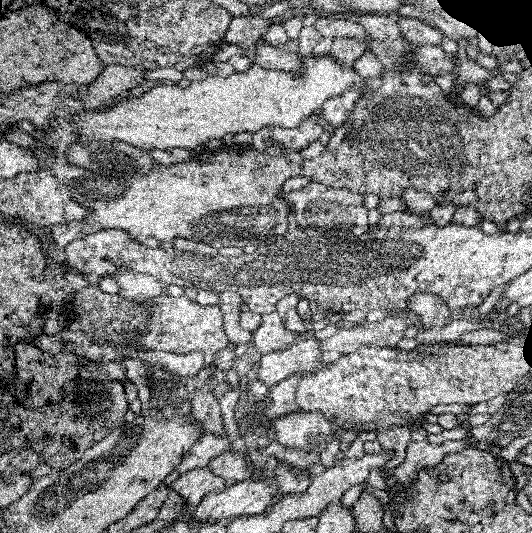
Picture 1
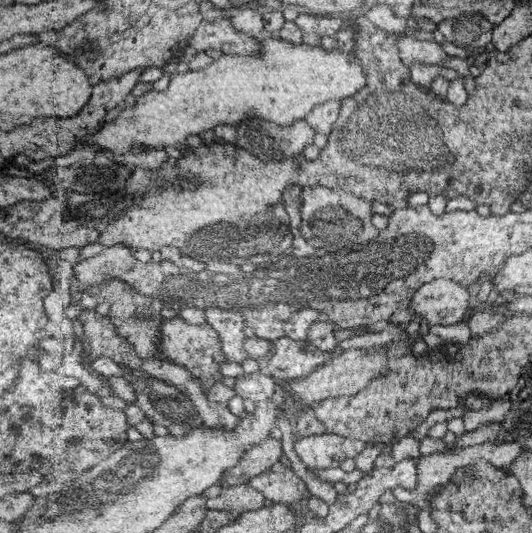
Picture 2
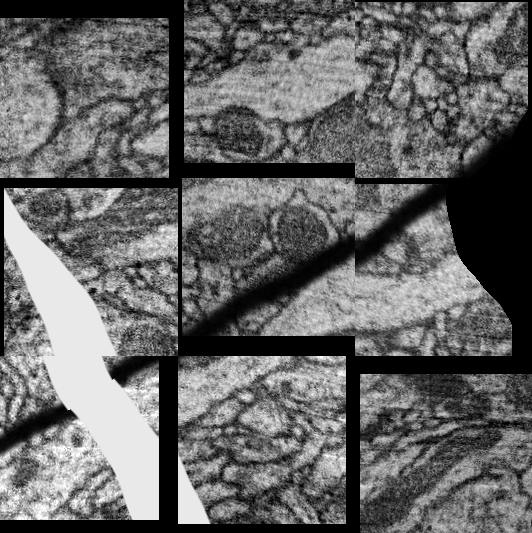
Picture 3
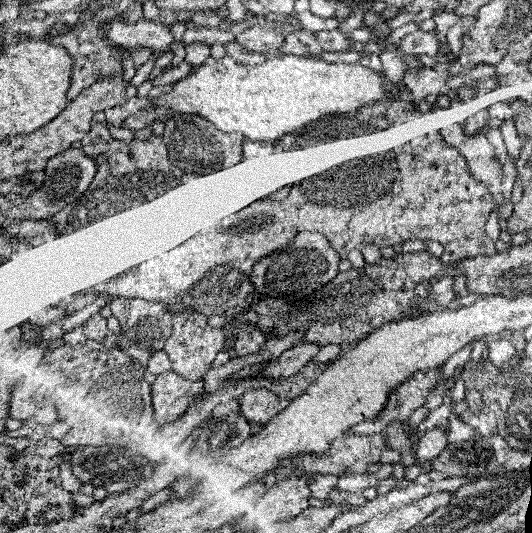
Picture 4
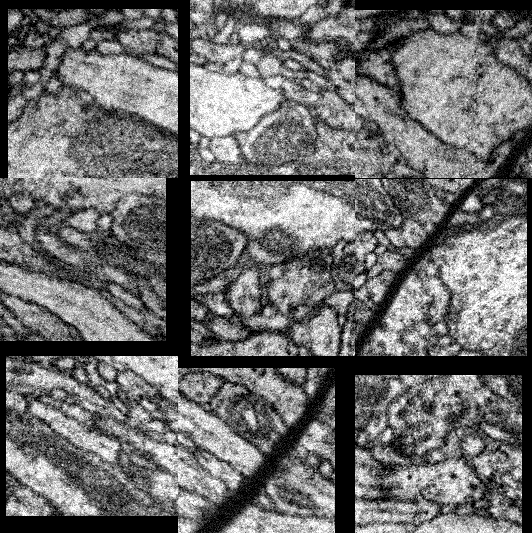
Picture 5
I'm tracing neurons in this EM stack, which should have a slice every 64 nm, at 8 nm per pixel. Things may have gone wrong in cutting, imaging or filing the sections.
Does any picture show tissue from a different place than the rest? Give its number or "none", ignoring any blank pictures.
none

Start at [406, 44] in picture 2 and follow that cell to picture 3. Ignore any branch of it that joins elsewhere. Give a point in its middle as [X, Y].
[425, 82]

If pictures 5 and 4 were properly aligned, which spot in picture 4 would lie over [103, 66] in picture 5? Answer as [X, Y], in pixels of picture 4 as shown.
[372, 77]

